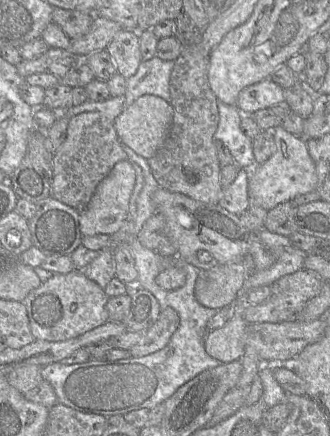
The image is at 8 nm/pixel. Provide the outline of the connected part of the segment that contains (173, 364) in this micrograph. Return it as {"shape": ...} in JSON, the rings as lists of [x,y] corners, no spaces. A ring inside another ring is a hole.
{"shape":[[[122,142],[121,147],[127,154],[128,160],[142,169],[144,177],[144,185],[137,199],[136,214],[133,220],[135,239],[129,243],[138,272],[136,287],[148,290],[159,302],[161,310],[166,307],[173,308],[179,315],[179,325],[164,348],[146,356],[115,361],[89,359],[86,362],[72,365],[56,362],[41,367],[41,375],[53,387],[58,403],[80,412],[98,414],[106,418],[125,415],[143,408],[150,410],[170,398],[180,386],[202,371],[221,363],[210,357],[204,349],[204,337],[208,331],[207,323],[218,309],[202,306],[194,296],[195,281],[201,270],[177,256],[164,258],[136,240],[144,222],[155,213],[153,195],[160,186],[151,173],[147,159],[136,154]],[[170,265],[182,268],[185,271],[186,280],[180,288],[167,291],[162,289],[155,279],[165,267]]]}

